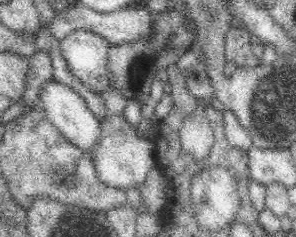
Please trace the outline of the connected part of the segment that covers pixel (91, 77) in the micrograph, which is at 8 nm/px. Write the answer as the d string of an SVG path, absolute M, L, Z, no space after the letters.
M86 29L70 33L60 43L68 71L98 98L104 93L117 91L117 81L108 62L110 47L113 47L112 42L104 36Z

